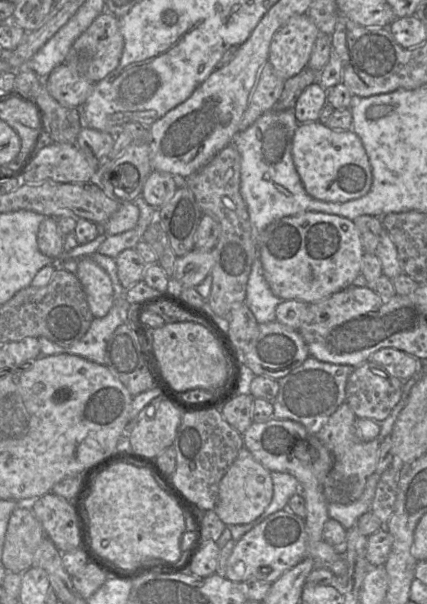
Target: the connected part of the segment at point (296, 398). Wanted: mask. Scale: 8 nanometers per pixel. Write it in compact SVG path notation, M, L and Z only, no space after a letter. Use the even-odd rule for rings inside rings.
M309 356L299 367L278 380L279 392L273 400L273 418L293 420L313 435L346 400L346 383L355 367L320 361Z

